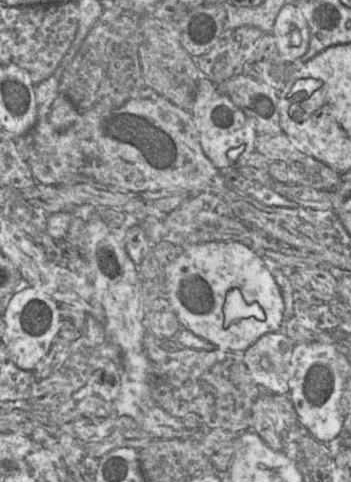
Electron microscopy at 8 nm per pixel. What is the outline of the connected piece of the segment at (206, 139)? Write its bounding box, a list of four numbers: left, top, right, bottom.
[191,77,258,169]

